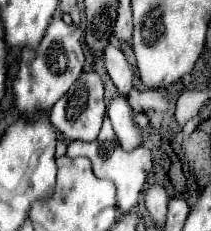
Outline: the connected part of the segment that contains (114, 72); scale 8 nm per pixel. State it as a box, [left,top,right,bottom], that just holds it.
[103,45,133,95]

